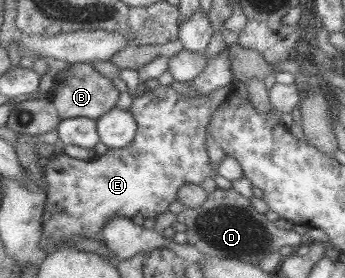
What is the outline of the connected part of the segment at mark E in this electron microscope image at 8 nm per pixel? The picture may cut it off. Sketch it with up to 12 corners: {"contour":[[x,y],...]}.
{"contour":[[146,89],[131,144],[44,167],[46,254],[110,218],[156,218],[212,167],[234,89]]}

